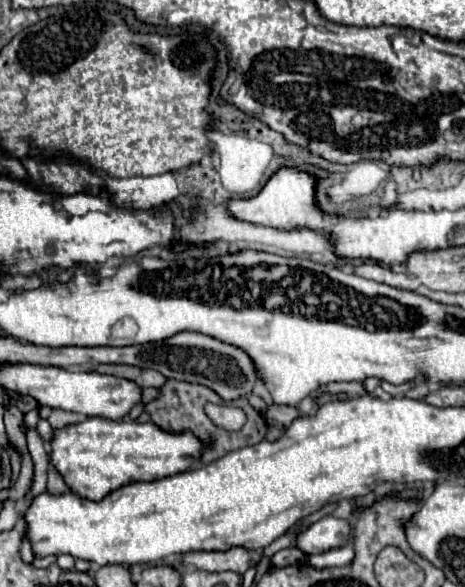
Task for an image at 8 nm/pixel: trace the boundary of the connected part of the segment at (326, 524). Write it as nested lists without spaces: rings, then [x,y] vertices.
[[[326,516],[296,536],[294,546],[304,554],[320,554],[340,544],[348,544],[350,522]]]

